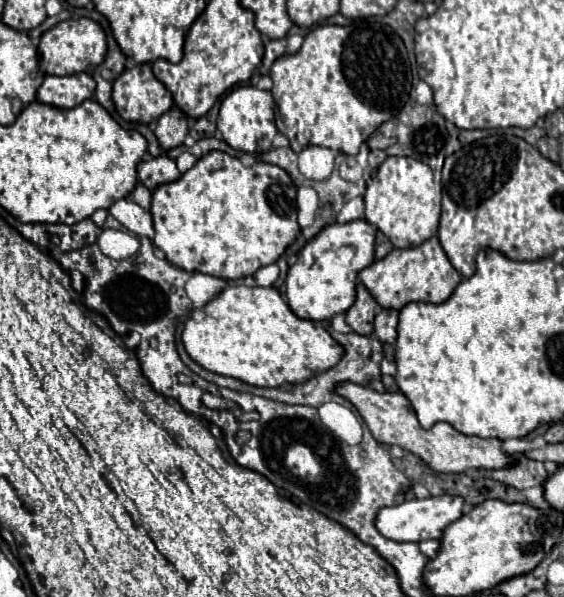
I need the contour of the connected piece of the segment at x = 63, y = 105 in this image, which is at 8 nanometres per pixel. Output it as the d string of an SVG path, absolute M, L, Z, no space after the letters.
M89 74L45 76L41 88L37 90L37 98L41 104L49 104L61 110L75 108L81 102L93 98L93 94L95 94L95 80Z

